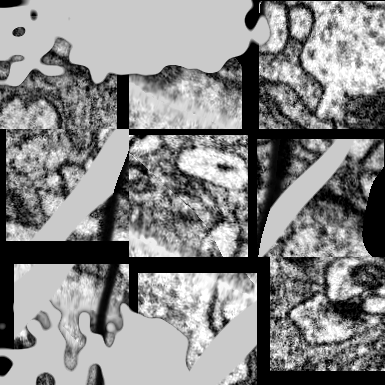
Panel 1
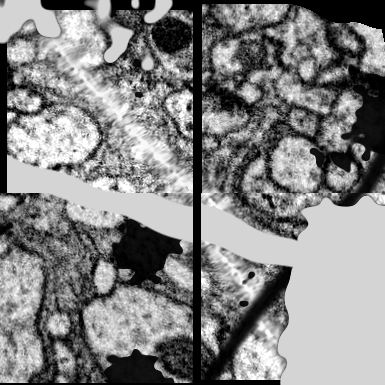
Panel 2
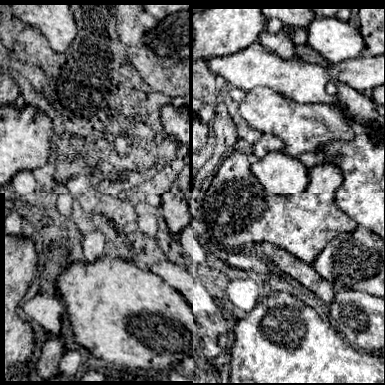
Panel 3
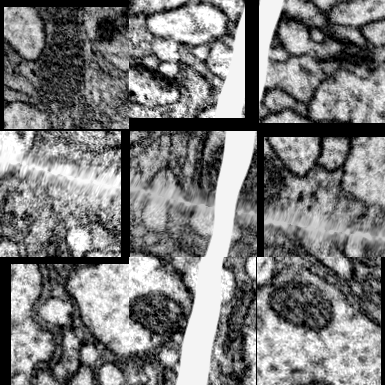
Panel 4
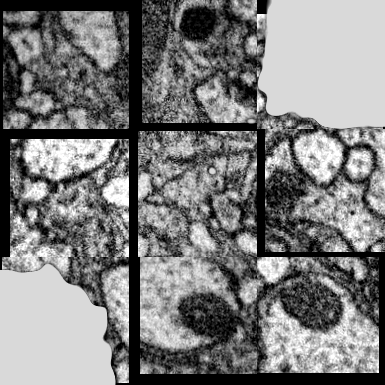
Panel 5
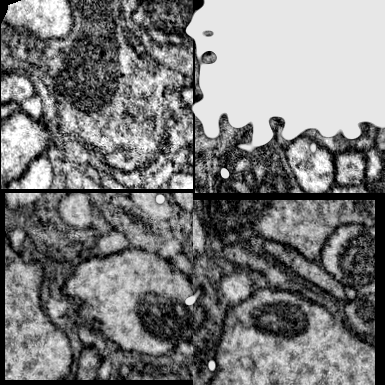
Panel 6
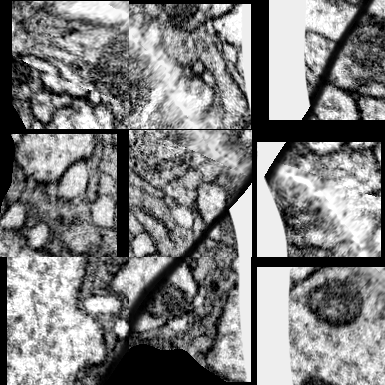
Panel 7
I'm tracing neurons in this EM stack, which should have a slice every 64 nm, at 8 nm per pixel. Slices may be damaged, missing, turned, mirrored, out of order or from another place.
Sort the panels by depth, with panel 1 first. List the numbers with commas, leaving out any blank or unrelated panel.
1, 2, 5, 4, 3, 7, 6

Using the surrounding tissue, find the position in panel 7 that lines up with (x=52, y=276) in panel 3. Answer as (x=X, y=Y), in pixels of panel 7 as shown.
(x=115, y=274)

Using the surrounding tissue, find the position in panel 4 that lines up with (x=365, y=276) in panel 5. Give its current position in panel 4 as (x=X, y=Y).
(x=352, y=270)

